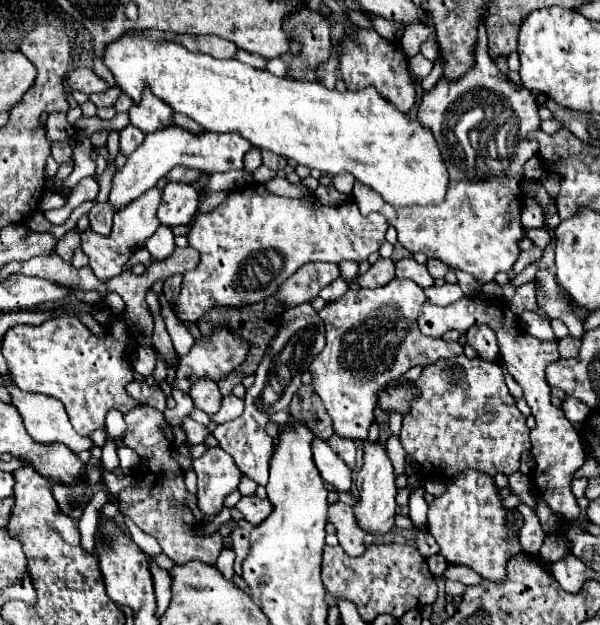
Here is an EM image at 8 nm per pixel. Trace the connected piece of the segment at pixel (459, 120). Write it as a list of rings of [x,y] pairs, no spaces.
[[[480,23],[478,27],[478,43],[472,51],[474,65],[470,71],[466,71],[462,77],[450,81],[450,79],[438,79],[438,83],[424,93],[420,107],[418,107],[418,121],[428,127],[444,155],[444,161],[448,163],[450,183],[448,183],[448,195],[440,205],[428,205],[428,207],[388,207],[376,193],[356,181],[352,197],[360,209],[362,215],[368,215],[372,211],[380,211],[388,217],[388,223],[396,227],[398,241],[404,249],[410,253],[422,251],[428,257],[436,257],[444,261],[446,265],[454,265],[466,273],[470,273],[480,285],[486,285],[494,279],[498,271],[510,271],[520,255],[518,239],[524,237],[524,229],[520,223],[520,203],[524,201],[520,181],[522,181],[522,167],[524,163],[538,153],[538,141],[528,139],[528,135],[536,129],[540,129],[540,117],[536,107],[536,97],[528,89],[518,87],[512,83],[492,61],[486,45],[486,27]]]

